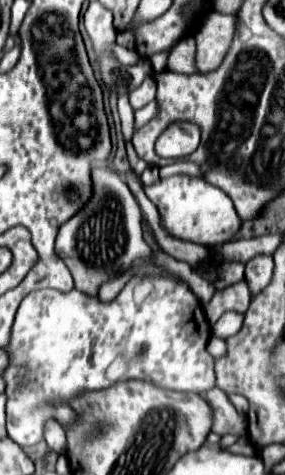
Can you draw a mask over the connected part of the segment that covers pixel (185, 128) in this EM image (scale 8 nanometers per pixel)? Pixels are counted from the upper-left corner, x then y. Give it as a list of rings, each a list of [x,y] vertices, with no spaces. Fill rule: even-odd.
[[[173,122],[155,144],[155,150],[163,158],[181,158],[189,156],[199,146],[201,128],[193,122]]]

